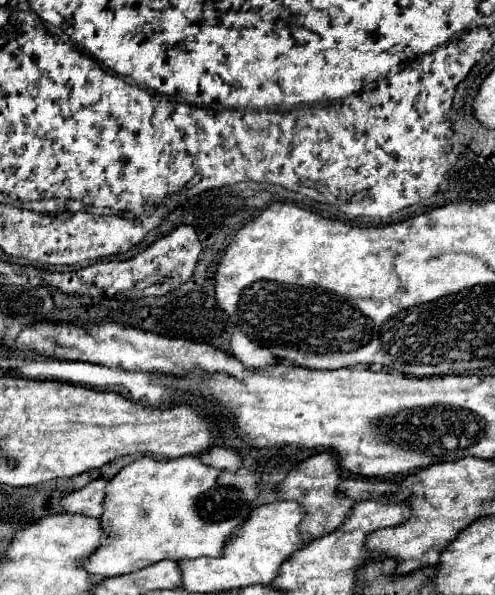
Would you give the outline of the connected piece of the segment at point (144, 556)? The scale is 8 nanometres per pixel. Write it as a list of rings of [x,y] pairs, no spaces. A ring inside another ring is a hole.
[[[142,456],[136,462],[122,468],[106,486],[104,512],[100,516],[100,526],[104,538],[94,554],[82,562],[82,568],[100,578],[112,578],[142,570],[160,560],[182,560],[200,556],[222,556],[226,538],[230,532],[246,520],[250,514],[250,502],[258,496],[256,474],[238,474],[228,470],[216,470],[206,466],[198,456],[182,456],[174,460],[156,460],[152,456]]]

